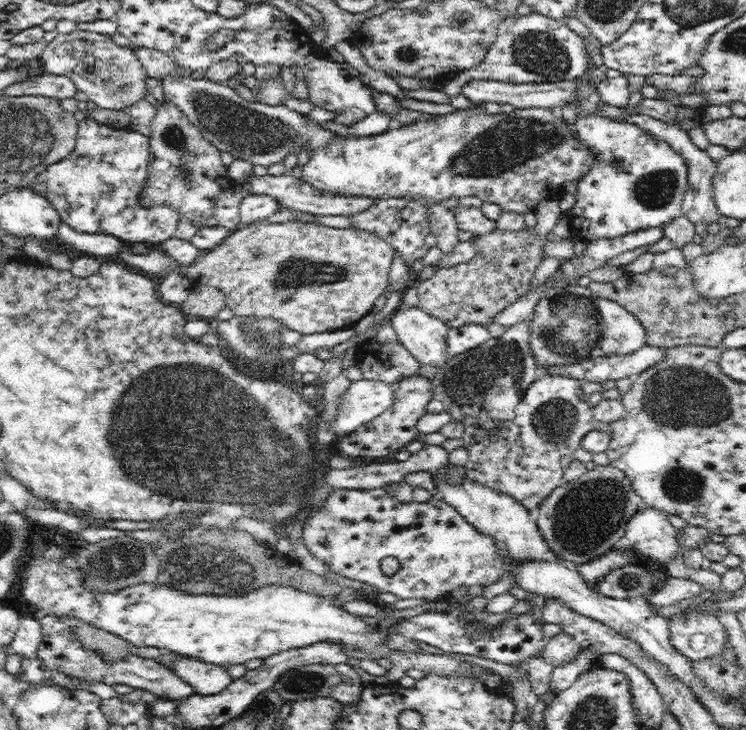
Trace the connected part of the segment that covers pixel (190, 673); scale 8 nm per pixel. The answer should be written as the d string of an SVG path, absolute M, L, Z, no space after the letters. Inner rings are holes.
M176 655L171 669L201 695L213 695L224 690L232 681L226 667L208 664L192 657Z

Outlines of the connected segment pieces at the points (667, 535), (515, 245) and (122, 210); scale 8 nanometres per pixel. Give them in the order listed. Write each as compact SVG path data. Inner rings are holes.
M641 506L634 513L625 536L630 548L656 560L663 569L684 549L678 541L677 530L668 521L668 514L646 506Z
M494 229L483 235L473 235L469 241L474 244L477 255L469 262L462 262L449 268L439 268L428 280L417 281L419 308L443 321L448 329L476 324L488 327L496 316L526 295L536 268L543 261L546 237L540 237L534 229Z
M86 117L78 123L74 152L68 158L59 160L56 164L50 164L44 172L40 172L31 188L50 201L60 215L61 222L65 222L79 233L113 234L121 241L150 242L156 245L158 242L174 237L180 215L178 215L178 209L172 205L144 207L139 204L148 180L150 158L149 136L129 128L116 130L100 124L92 117Z

